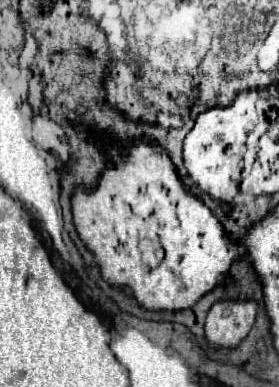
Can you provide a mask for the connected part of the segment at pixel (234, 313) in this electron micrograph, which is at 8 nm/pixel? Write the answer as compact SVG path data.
M254 300L216 302L209 310L204 330L206 340L215 348L236 346L254 326L258 304Z

